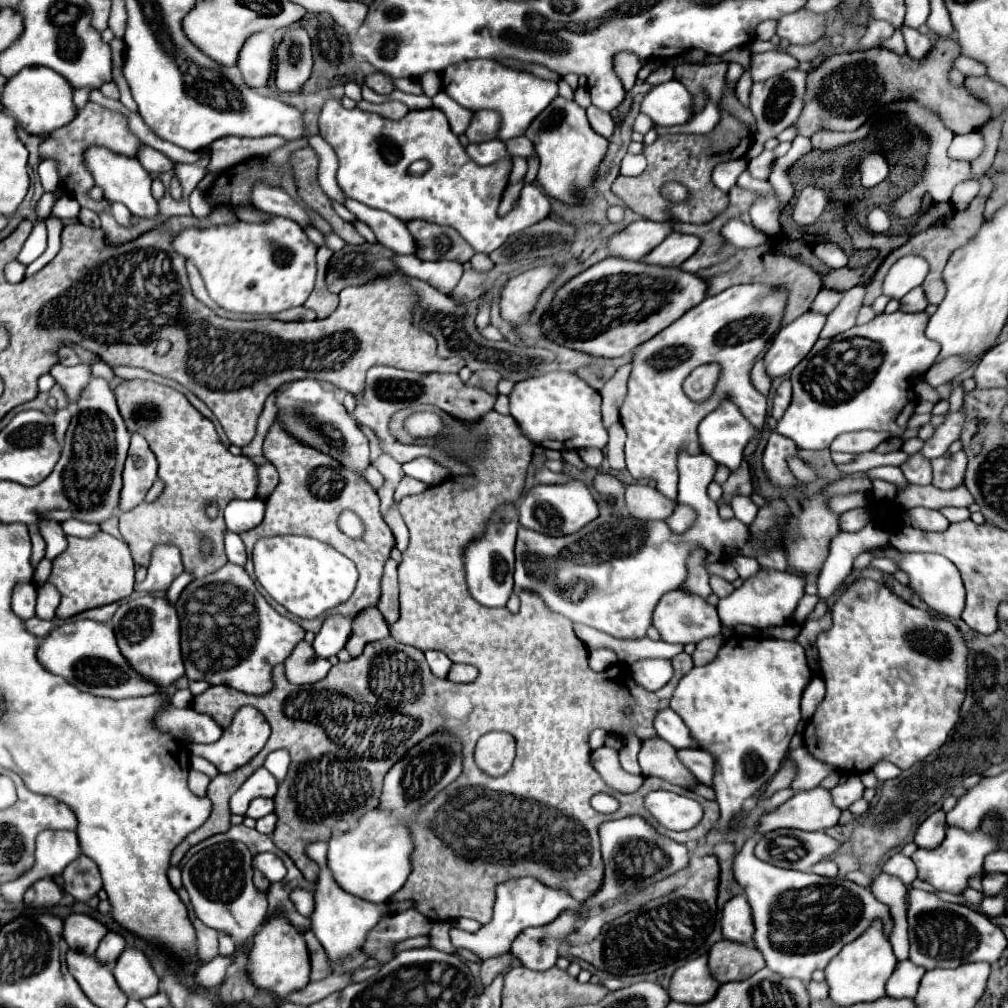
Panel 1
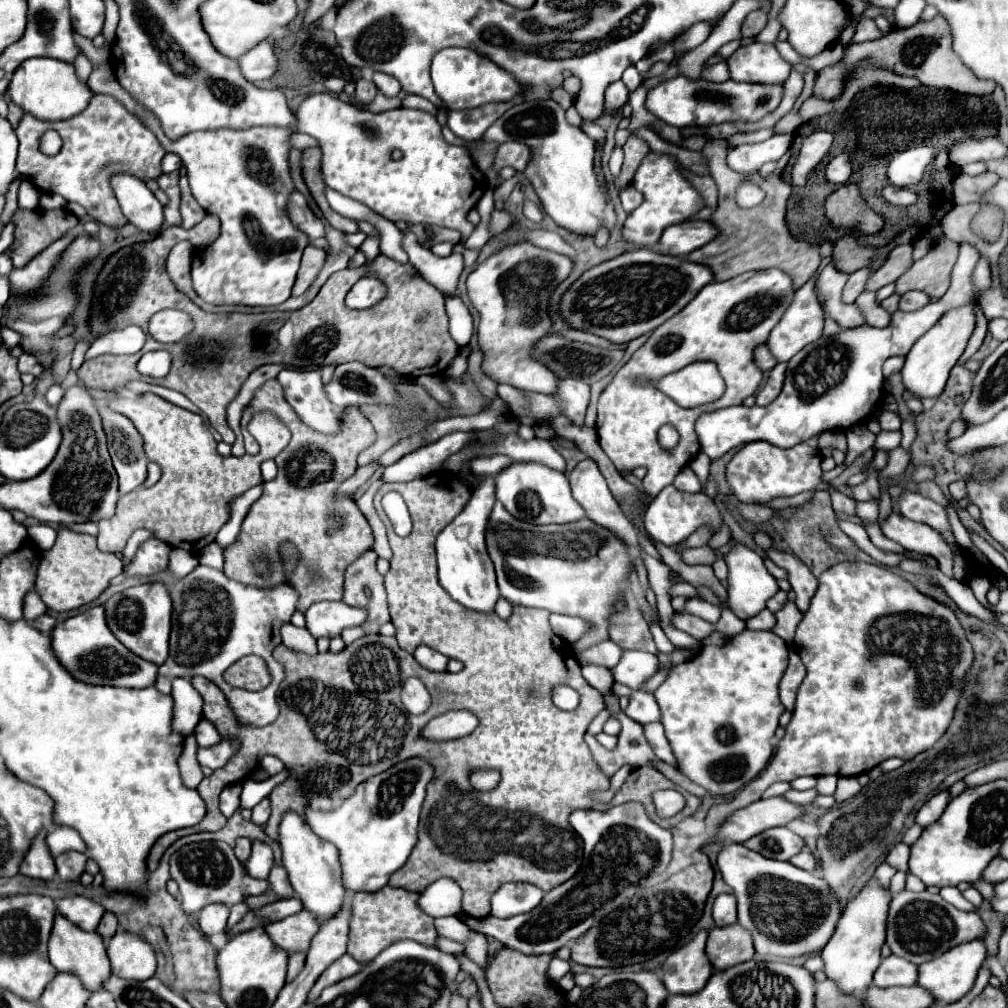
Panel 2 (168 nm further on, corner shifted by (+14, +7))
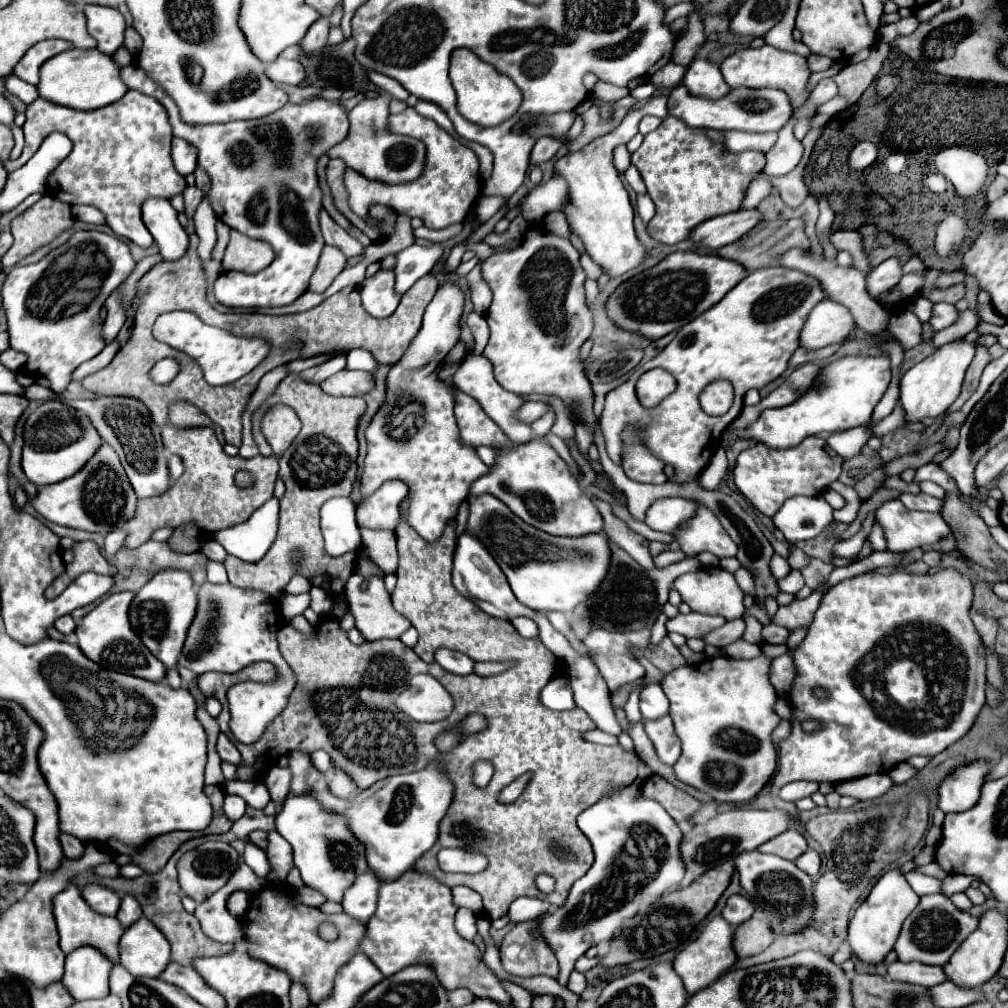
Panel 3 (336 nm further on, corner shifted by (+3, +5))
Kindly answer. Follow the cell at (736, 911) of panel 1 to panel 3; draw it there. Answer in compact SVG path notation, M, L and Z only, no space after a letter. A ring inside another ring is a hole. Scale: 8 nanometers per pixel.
M731 896L723 908L723 918L729 924L739 926L753 916L753 910L753 902L747 896Z

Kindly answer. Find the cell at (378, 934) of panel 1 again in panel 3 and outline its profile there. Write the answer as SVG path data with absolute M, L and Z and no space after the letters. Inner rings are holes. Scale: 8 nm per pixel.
M407 870L399 880L379 886L377 910L367 922L359 950L371 958L383 976L393 976L407 964L431 964L449 992L467 988L477 998L489 998L507 1006L511 1000L497 976L485 966L479 948L455 932L455 912L457 908L451 902L451 888L439 884L433 876Z

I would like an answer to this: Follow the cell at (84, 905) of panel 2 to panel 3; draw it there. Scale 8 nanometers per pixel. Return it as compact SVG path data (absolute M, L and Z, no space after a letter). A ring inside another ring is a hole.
M89 884L81 890L85 902L91 906L91 910L99 912L99 914L105 914L105 916L115 916L115 912L119 910L119 896L109 890L109 888L103 888L103 886L97 886L97 884Z

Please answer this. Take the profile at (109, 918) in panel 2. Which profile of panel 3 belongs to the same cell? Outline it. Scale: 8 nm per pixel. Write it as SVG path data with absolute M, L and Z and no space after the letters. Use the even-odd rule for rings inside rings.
M123 896L123 900L121 900L121 908L119 908L119 912L117 912L117 920L121 922L121 926L123 928L129 928L133 922L137 922L139 918L141 918L141 908L139 908L139 904L131 898L131 896Z

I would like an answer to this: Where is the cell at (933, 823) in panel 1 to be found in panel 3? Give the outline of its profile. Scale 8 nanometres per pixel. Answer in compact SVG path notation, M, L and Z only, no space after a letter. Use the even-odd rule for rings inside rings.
M971 762L967 766L957 768L951 776L947 776L939 786L939 808L945 814L963 812L971 808L979 800L979 788L983 786L983 778L989 770L987 762Z

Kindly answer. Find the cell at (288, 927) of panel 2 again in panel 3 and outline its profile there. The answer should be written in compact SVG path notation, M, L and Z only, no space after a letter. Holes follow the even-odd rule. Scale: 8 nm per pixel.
M269 884L253 896L247 914L241 920L243 936L251 942L249 952L253 958L259 958L275 968L285 970L291 980L299 980L307 984L311 1004L319 1004L325 996L329 996L333 988L333 978L337 970L355 956L359 948L359 940L363 938L365 924L349 918L347 914L323 914L317 908L309 908L303 904L295 904L293 895L285 886ZM329 922L337 928L337 940L323 940L319 936L319 926Z

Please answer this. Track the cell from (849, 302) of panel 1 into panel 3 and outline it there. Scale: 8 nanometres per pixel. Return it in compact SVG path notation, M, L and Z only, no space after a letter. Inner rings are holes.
M897 258L885 260L883 264L879 264L877 268L873 268L867 274L867 292L875 298L875 296L891 290L893 286L897 286L901 276L903 276L903 272L901 272L899 260Z

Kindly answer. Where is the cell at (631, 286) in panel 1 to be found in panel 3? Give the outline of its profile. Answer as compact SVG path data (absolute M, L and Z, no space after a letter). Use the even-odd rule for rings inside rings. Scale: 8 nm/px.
M673 252L653 268L619 284L605 310L617 328L657 340L709 310L745 276L747 270L733 260L699 252Z

